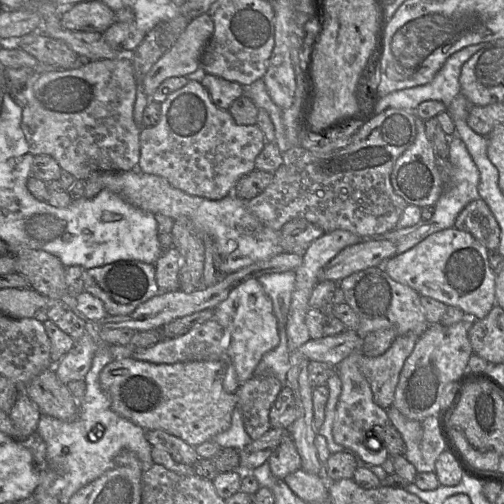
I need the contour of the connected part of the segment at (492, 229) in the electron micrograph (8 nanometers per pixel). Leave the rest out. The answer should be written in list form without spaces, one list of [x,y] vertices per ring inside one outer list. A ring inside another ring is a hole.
[[[482,198],[473,200],[463,208],[455,220],[454,227],[470,233],[488,250],[499,247],[500,226]]]

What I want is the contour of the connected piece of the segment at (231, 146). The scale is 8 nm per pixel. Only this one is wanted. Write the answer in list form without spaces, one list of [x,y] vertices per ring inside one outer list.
[[[195,80],[171,93],[161,104],[158,123],[140,130],[140,159],[137,170],[165,178],[174,188],[188,195],[221,200],[232,194],[236,182],[255,169],[255,159],[266,140],[257,124],[238,125],[228,110],[218,108],[207,89]]]

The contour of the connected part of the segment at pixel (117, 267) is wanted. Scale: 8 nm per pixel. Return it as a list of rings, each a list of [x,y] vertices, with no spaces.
[[[118,260],[100,267],[84,269],[84,291],[100,299],[109,316],[131,314],[138,306],[160,293],[152,264]]]

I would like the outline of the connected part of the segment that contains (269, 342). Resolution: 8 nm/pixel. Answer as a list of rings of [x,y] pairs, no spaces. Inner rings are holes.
[[[252,278],[234,288],[228,297],[214,309],[214,320],[223,328],[225,333],[226,352],[234,365],[239,384],[242,384],[253,377],[254,370],[259,364],[263,355],[273,350],[279,344],[279,333],[277,319],[273,313],[272,302],[265,293],[258,279]]]

